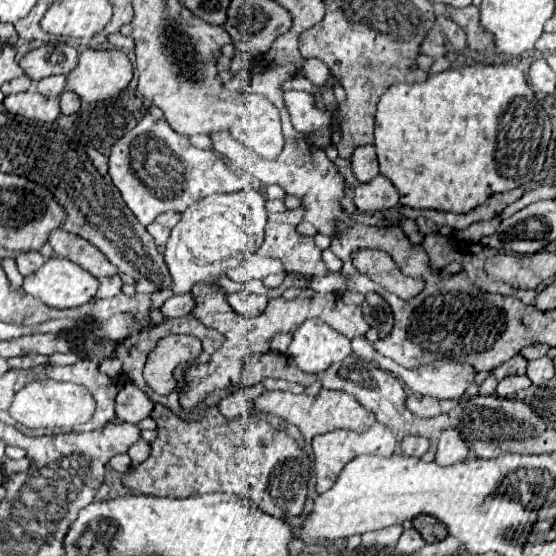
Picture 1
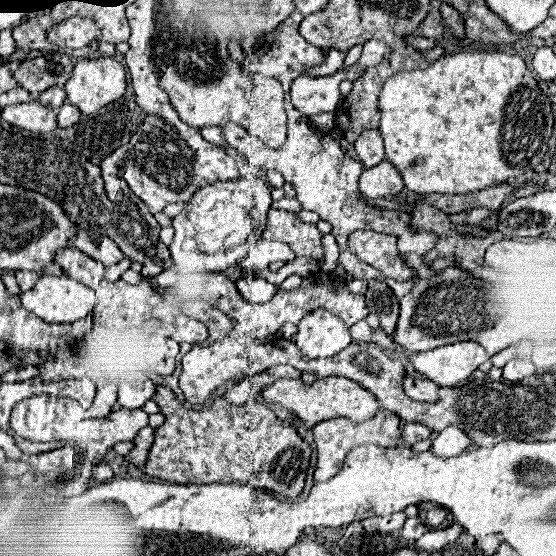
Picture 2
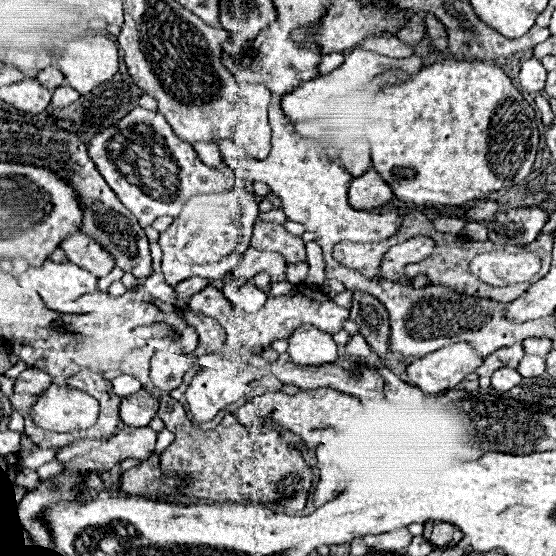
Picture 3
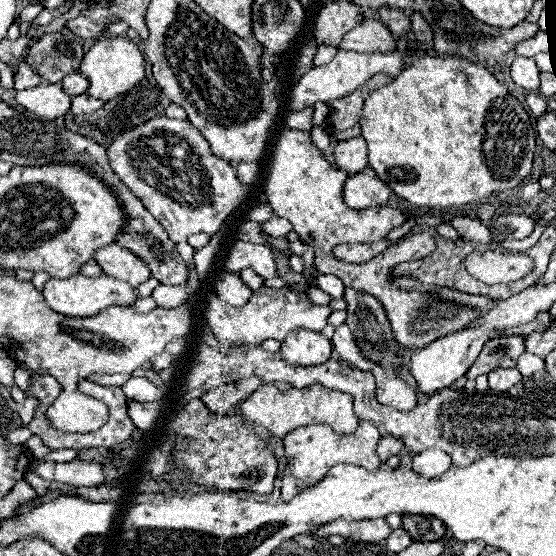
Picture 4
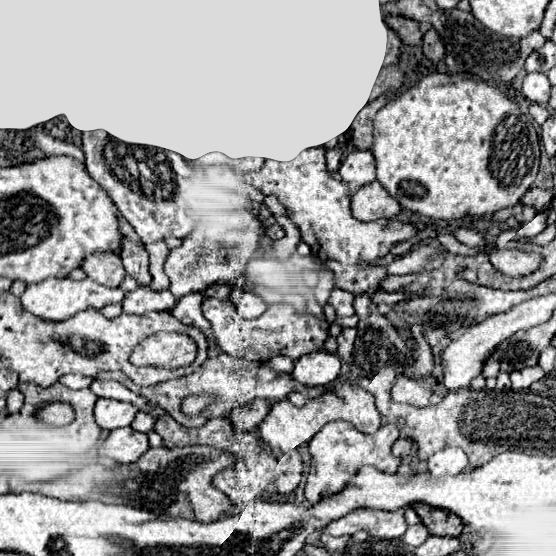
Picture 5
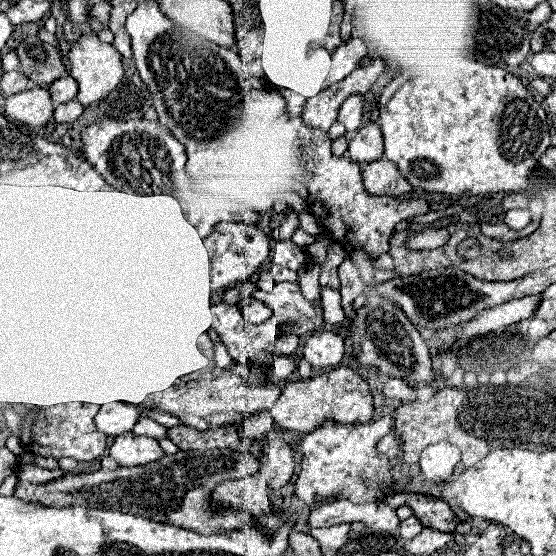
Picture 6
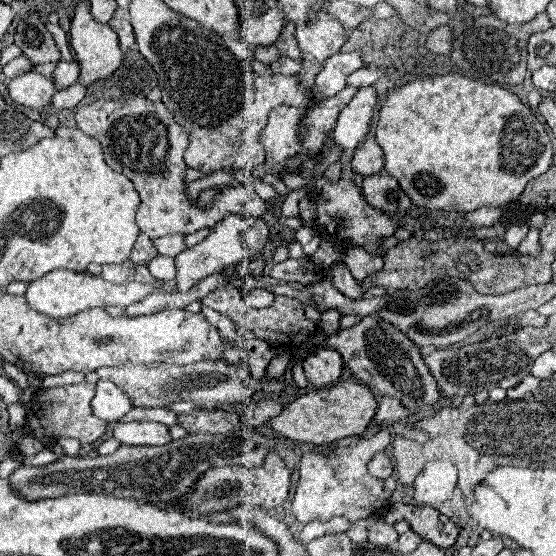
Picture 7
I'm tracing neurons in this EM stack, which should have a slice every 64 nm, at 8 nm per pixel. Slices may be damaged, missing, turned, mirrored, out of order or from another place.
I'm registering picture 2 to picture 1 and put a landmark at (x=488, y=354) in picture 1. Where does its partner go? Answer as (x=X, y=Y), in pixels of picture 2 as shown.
(x=492, y=340)

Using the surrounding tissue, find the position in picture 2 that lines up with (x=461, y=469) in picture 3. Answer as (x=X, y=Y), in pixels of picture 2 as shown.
(x=475, y=459)

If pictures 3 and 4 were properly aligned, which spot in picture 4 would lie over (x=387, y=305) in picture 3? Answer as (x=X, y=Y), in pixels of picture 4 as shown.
(x=382, y=304)

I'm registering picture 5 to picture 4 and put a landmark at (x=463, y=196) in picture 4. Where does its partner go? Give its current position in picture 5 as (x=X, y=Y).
(x=468, y=208)

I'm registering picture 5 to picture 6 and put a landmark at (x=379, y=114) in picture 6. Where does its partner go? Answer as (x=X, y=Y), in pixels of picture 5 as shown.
(x=371, y=137)

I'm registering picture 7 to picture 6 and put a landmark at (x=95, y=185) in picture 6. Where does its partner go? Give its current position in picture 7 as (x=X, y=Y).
(x=96, y=170)

